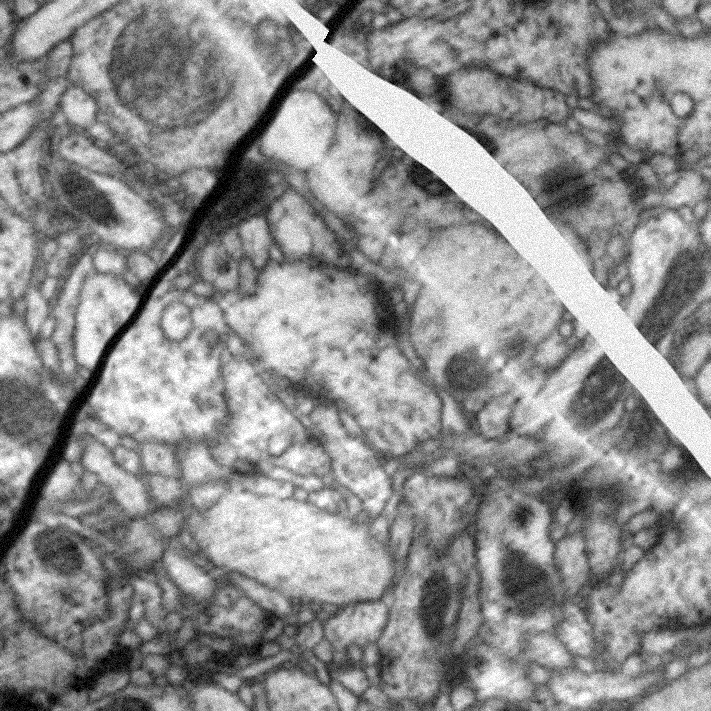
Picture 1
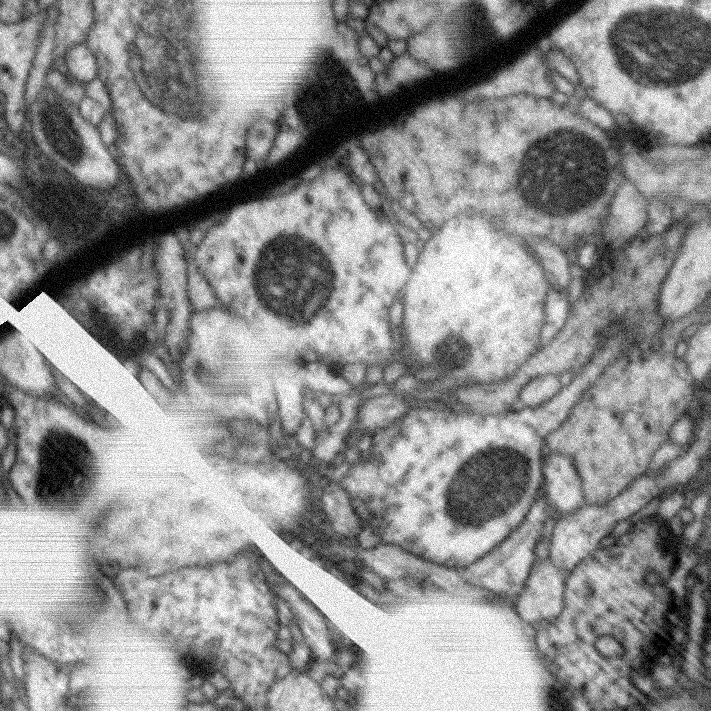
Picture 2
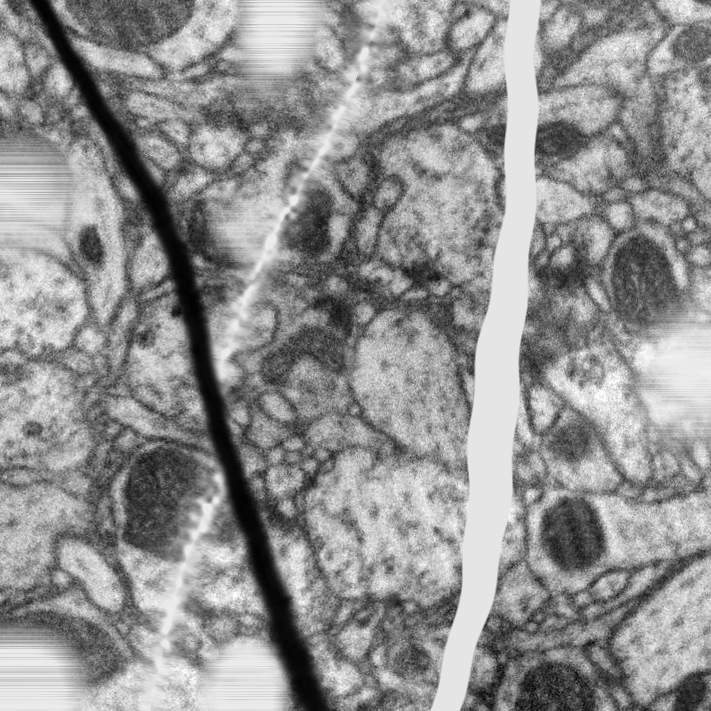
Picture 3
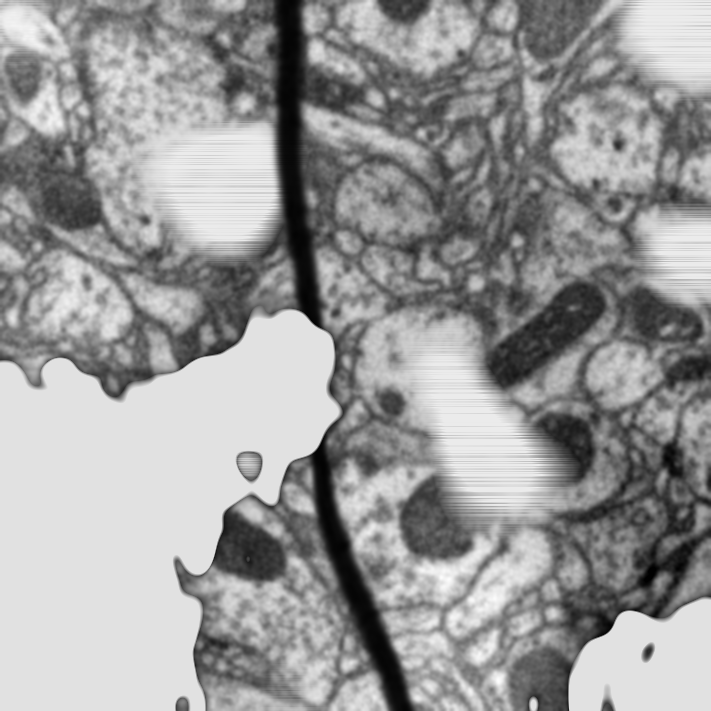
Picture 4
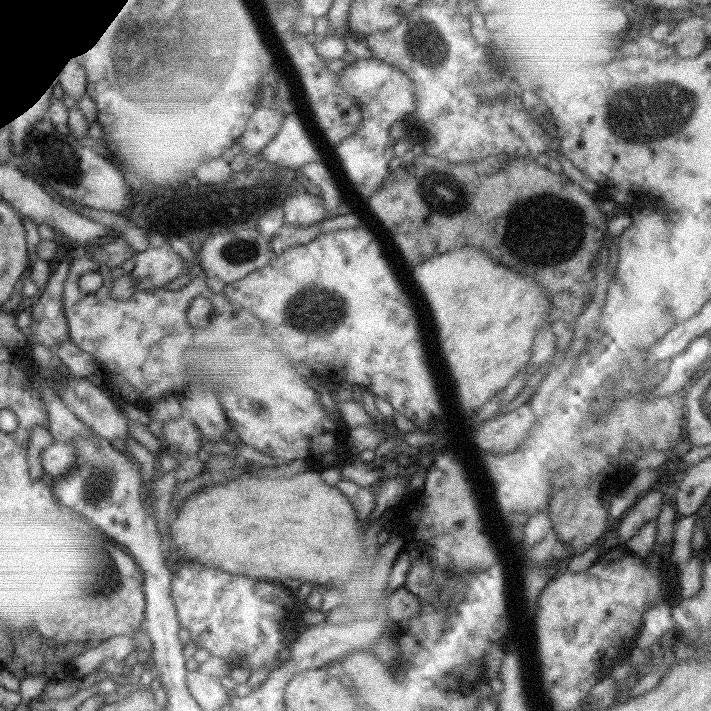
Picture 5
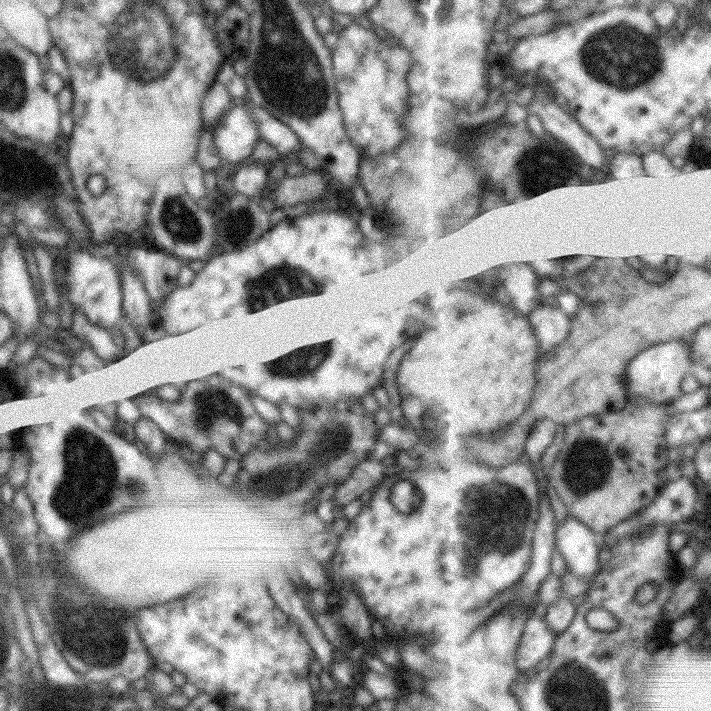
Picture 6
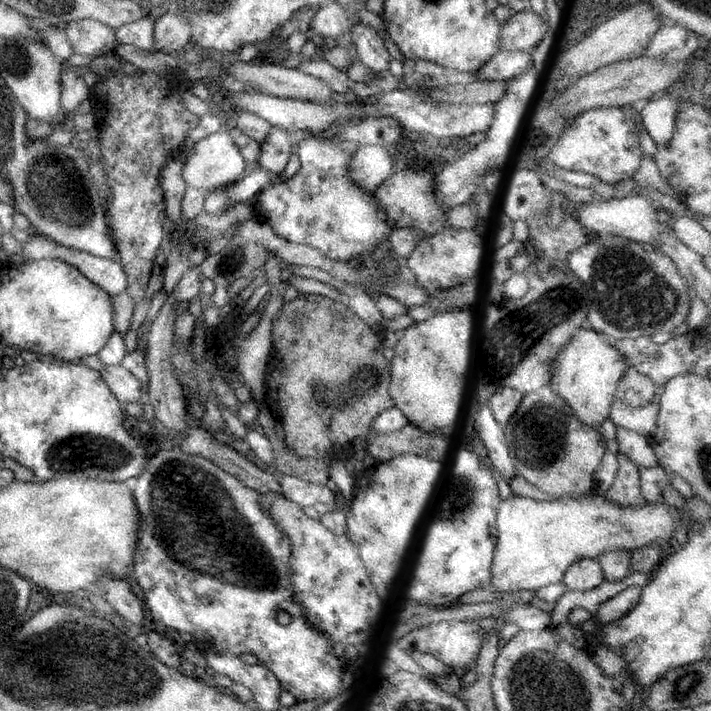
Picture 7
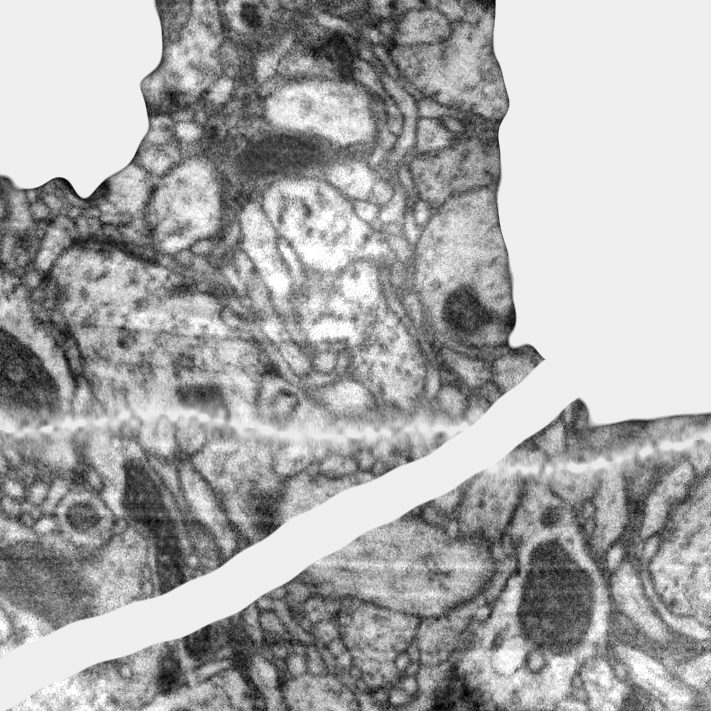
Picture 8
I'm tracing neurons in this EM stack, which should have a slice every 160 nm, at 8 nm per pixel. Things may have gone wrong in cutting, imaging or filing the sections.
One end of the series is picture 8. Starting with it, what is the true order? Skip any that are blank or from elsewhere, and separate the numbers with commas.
8, 1, 5, 2, 6, 4, 7, 3

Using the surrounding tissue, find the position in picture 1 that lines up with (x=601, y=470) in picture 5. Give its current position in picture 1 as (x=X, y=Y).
(x=616, y=479)

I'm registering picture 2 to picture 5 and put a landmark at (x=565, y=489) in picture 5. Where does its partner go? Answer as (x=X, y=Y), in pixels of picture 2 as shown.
(x=594, y=466)

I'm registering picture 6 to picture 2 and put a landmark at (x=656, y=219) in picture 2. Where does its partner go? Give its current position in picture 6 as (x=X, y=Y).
(x=653, y=286)

